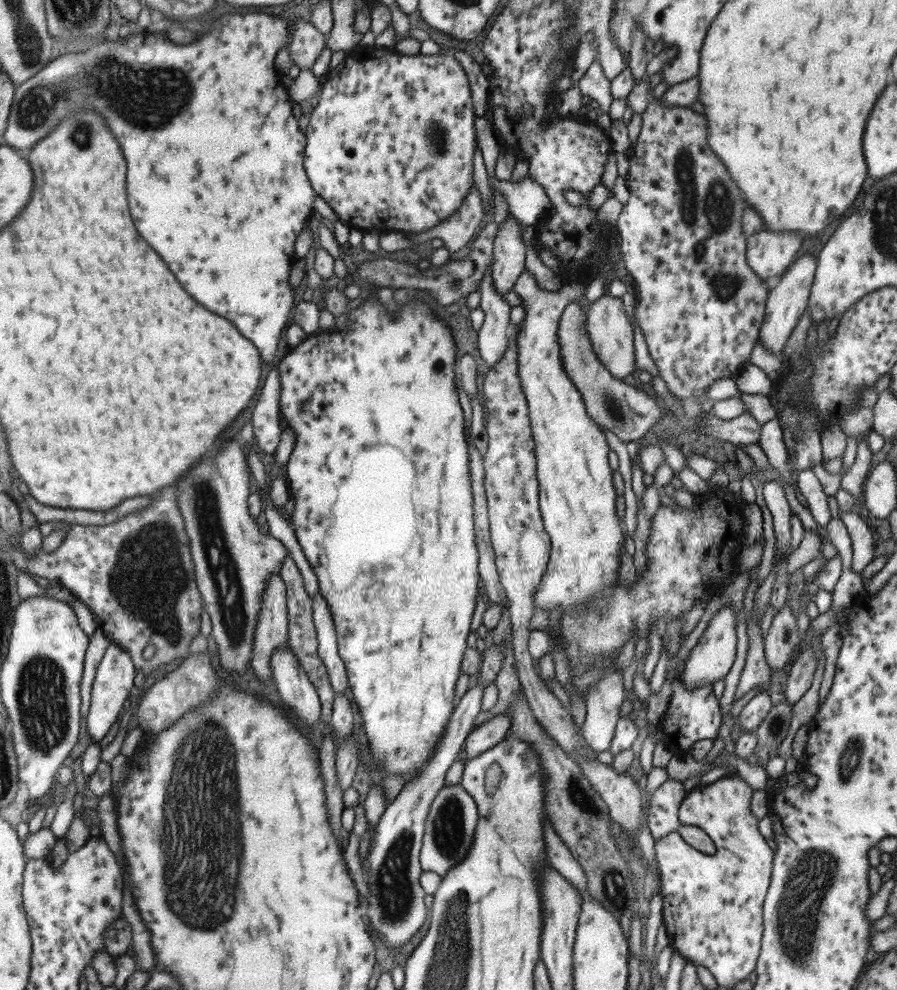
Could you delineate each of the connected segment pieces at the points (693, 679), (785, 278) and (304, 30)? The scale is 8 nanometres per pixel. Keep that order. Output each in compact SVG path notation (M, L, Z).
M731 607L719 608L719 611L713 615L711 623L699 637L695 646L691 649L683 672L681 672L681 681L685 685L685 689L693 689L699 685L713 685L730 670L735 659L735 629L733 629L734 616L731 612Z
M801 255L795 258L786 268L786 271L774 281L769 292L767 293L765 304L765 318L760 324L758 332L758 342L763 348L770 350L773 354L782 352L791 330L799 321L805 307L807 307L808 294L813 280L814 270L816 267L816 258L812 255Z
M295 18L291 36L285 46L292 64L301 68L311 68L320 50L326 47L326 36L309 21Z

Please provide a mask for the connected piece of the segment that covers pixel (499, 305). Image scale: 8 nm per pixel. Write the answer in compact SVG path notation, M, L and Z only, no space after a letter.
M490 266L481 277L478 293L479 307L485 318L477 331L478 355L488 368L495 366L508 349L508 327L510 305L499 296L494 289Z

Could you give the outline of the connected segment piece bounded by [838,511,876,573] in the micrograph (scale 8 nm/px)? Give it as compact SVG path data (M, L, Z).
M838 511L838 513L842 525L850 536L852 546L851 572L859 573L876 557L872 533L866 526L863 516L849 511Z

